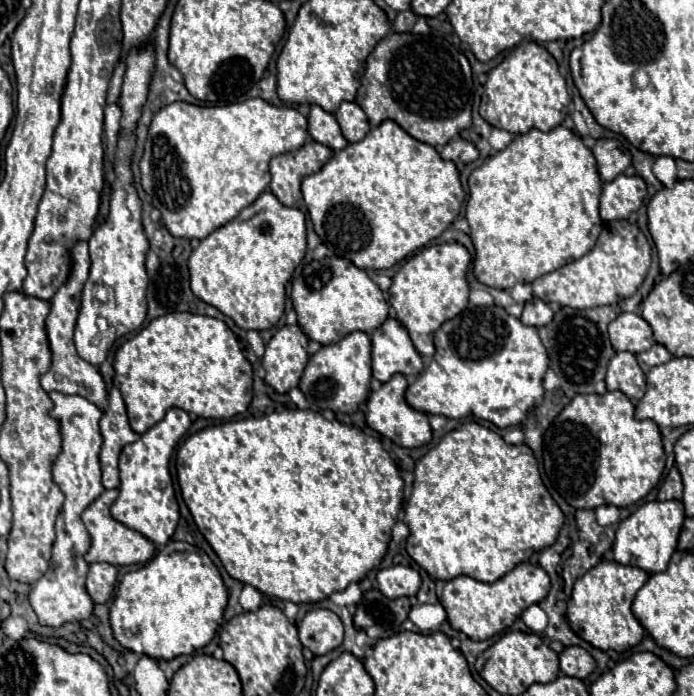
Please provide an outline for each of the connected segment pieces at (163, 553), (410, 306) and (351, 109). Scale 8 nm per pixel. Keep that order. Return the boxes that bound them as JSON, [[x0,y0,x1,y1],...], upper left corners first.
[[111,541,227,659],[389,243,471,357],[335,101,369,141]]

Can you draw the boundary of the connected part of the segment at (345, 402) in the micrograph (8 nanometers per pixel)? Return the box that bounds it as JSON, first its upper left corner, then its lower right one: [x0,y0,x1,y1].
[299,331,371,413]

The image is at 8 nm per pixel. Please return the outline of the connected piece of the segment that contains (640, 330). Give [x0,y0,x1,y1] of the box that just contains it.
[609,313,655,353]

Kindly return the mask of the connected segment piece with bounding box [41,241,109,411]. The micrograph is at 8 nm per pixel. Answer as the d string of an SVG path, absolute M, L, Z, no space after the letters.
M77 241L77 245L71 249L71 259L73 259L71 275L69 275L67 283L51 299L51 313L47 317L47 335L49 335L49 343L51 343L53 365L41 377L41 385L43 385L45 391L57 391L57 393L65 393L65 395L81 395L87 401L95 403L103 411L109 405L105 381L99 373L99 369L95 369L91 363L83 361L77 355L75 343L73 343L73 329L75 329L75 323L77 323L81 291L83 291L83 285L85 285L87 275L89 275L89 249L87 249L85 241Z

